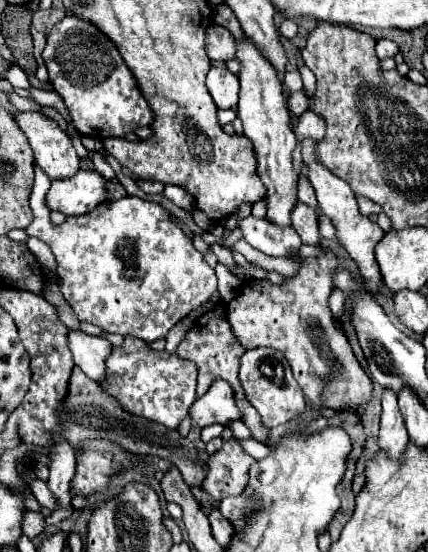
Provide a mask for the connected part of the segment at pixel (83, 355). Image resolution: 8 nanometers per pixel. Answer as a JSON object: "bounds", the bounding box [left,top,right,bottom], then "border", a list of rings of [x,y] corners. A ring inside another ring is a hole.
{"bounds":[68,331,112,381],"border":[[[70,331],[68,335],[74,363],[94,381],[106,377],[106,357],[112,353],[112,343],[104,337],[92,337],[82,331]]]}

